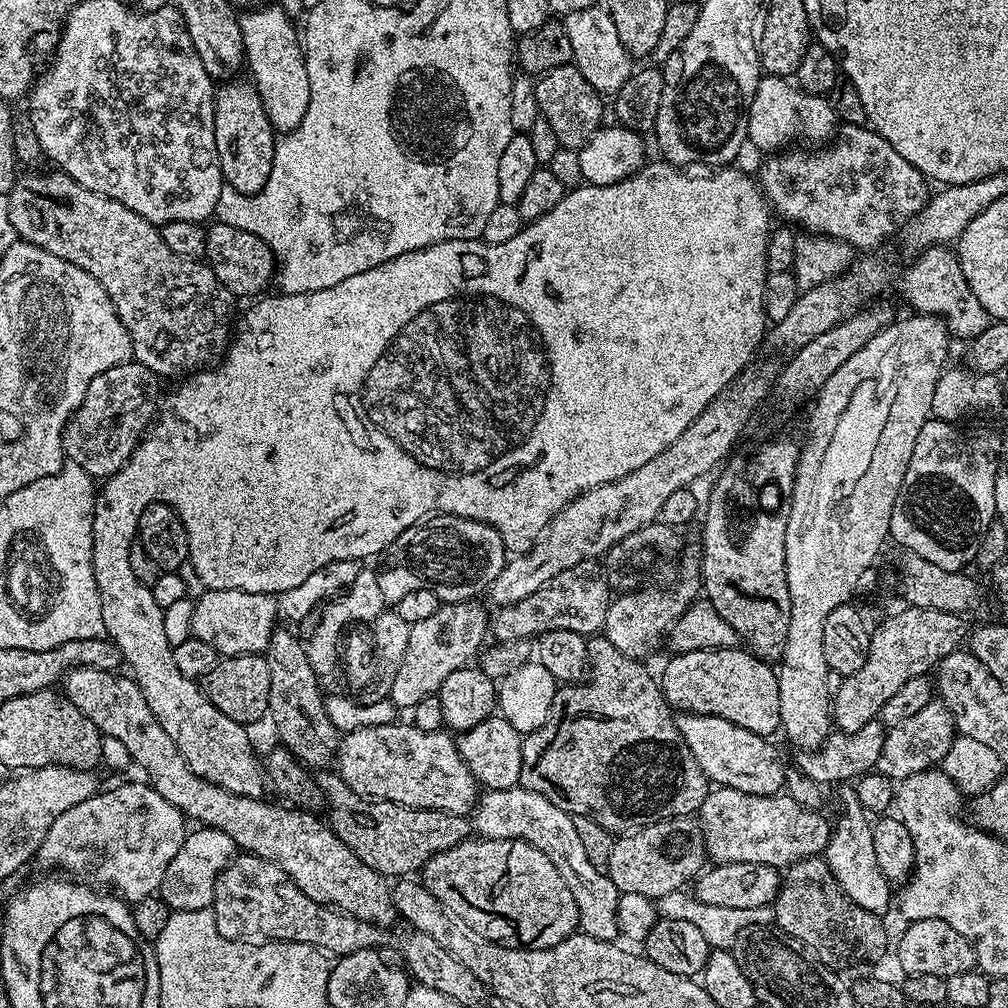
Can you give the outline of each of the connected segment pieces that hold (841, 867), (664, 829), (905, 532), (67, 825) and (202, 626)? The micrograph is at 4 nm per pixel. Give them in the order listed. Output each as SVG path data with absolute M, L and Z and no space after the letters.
M840 786L835 789L836 800L844 813L834 820L832 836L824 847L822 857L833 872L837 886L862 910L872 911L876 916L883 917L888 903L893 903L893 885L882 874L878 866L878 857L874 855L874 838L869 813L861 808L855 787Z
M675 816L669 820L655 820L652 824L644 824L640 828L617 835L614 839L614 850L610 850L610 866L606 874L620 893L657 898L669 894L670 891L683 889L689 882L695 881L705 867L704 831L692 816Z
M930 418L914 442L910 466L904 475L894 510L890 514L890 536L901 544L904 552L918 554L943 570L958 572L973 563L976 547L988 525L996 520L994 506L994 474L998 459L998 444L988 432L963 432L944 418Z
M120 784L109 792L97 791L86 802L78 802L78 806L58 814L42 842L38 860L52 868L48 870L87 878L96 886L109 884L121 900L135 902L159 893L162 874L166 874L166 866L170 866L184 841L184 824L184 813L166 802L151 784Z
M212 588L204 590L200 600L197 599L194 603L192 635L198 637L202 642L206 642L206 646L214 646L214 650L224 658L264 654L271 640L272 632L277 627L278 600L275 595L266 592L243 592L237 588Z

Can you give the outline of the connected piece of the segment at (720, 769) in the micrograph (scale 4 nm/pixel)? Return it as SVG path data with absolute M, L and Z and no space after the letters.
M693 712L677 715L676 725L686 746L690 746L690 754L694 754L694 762L698 762L713 785L759 796L777 795L785 787L786 764L780 761L775 746L765 737L734 726L734 722L726 722L726 718Z

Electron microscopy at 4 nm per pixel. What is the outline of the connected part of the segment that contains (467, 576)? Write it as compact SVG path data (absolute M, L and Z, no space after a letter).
M433 514L398 534L396 541L383 549L380 562L376 577L385 605L402 602L402 597L414 590L434 590L441 602L457 604L489 591L504 568L506 549L494 526L451 514Z

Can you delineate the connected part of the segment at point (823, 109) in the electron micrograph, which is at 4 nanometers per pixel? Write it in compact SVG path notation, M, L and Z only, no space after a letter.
M766 74L755 88L748 111L747 128L751 145L753 143L765 152L774 152L795 142L825 143L835 135L838 121L825 97L803 92L785 77Z

